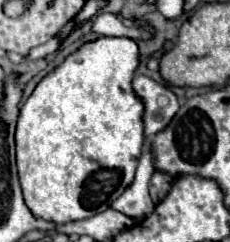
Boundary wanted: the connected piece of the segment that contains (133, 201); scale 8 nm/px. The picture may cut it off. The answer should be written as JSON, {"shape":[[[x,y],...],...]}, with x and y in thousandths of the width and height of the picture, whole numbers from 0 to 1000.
{"shape":[[[635,591],[617,616],[617,649],[609,649],[609,674],[591,698],[583,756],[496,831],[487,864],[522,872],[557,897],[591,897],[591,905],[643,897],[670,872],[670,839],[643,798],[661,715],[670,715],[670,649],[652,624],[652,591]]]}

